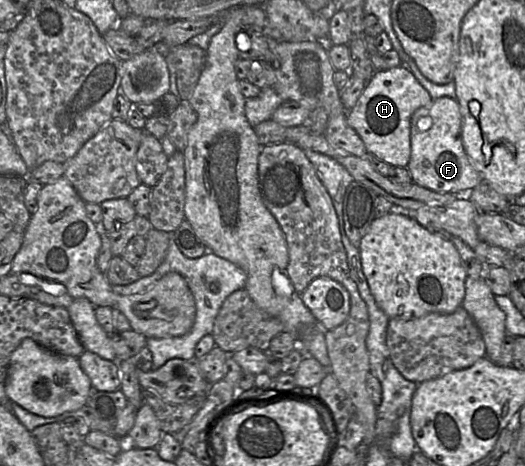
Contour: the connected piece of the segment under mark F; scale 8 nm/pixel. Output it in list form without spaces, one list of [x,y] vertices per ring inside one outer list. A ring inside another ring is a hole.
[[[439,97],[413,113],[410,144],[411,152],[407,168],[412,181],[422,187],[437,192],[457,193],[461,190],[472,189],[484,180],[465,152],[462,141],[462,115],[455,98]],[[423,116],[429,116],[434,121],[427,131],[418,130],[417,121]]]

